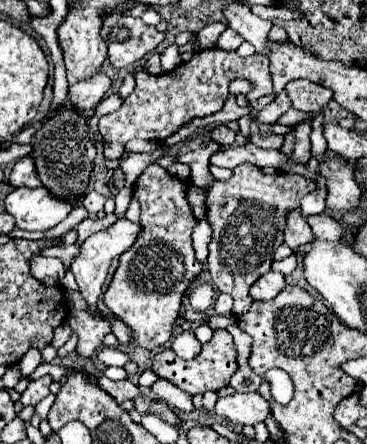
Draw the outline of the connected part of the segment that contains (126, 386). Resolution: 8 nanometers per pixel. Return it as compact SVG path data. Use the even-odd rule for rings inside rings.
M101 377L101 379L97 379L97 383L109 393L109 395L113 395L119 403L123 403L123 401L135 401L135 399L139 399L141 397L141 389L139 389L139 385L135 385L133 381L111 381L111 379L107 379L107 377Z

